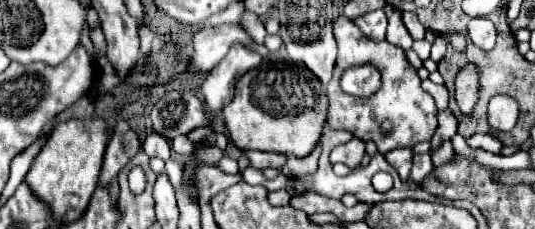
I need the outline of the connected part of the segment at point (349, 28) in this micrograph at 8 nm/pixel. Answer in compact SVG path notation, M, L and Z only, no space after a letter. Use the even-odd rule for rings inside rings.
M338 17L332 25L334 39L338 45L338 59L334 65L332 79L328 83L328 99L330 99L330 113L328 113L328 125L332 129L346 129L354 133L354 137L362 141L374 141L380 153L388 153L398 147L414 147L420 141L430 141L436 131L436 103L434 99L420 87L420 77L416 69L408 63L406 53L402 47L396 47L388 41L372 43L360 35L358 27L348 17ZM352 63L376 63L382 73L382 87L372 99L352 99L350 95L344 95L340 91L340 71L344 67L352 67ZM382 119L390 119L394 123L394 129L390 135L382 137L378 133L378 125Z

